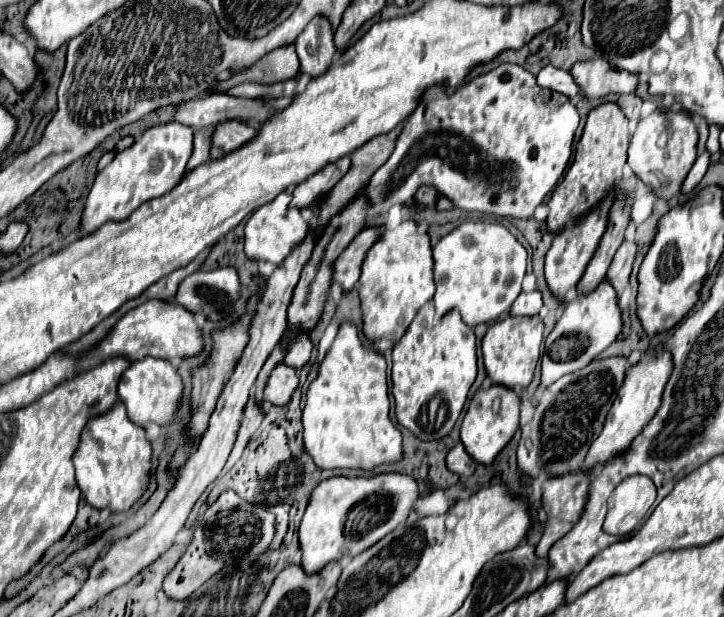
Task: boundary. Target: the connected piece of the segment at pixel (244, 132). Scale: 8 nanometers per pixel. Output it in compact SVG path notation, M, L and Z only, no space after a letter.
M220 121L220 125L214 127L212 143L210 143L210 159L224 157L224 153L230 153L232 149L238 149L244 145L244 141L252 139L256 135L256 129L244 121Z

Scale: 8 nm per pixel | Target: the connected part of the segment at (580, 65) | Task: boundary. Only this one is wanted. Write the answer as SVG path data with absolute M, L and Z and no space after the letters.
M600 57L590 61L578 61L570 69L570 75L580 87L582 97L588 99L600 99L610 93L632 93L638 85L638 77L634 73L618 71Z

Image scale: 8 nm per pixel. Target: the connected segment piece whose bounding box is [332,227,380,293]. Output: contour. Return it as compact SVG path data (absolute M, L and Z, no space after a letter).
M364 229L360 235L352 239L352 243L344 249L344 253L332 265L332 281L340 285L342 293L348 293L360 277L360 265L364 261L366 251L380 237L376 229Z

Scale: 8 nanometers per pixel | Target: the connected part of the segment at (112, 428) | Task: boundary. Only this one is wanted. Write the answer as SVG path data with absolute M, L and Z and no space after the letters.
M122 401L114 403L110 411L104 415L92 417L80 433L78 447L72 455L72 463L76 469L76 481L82 489L84 499L102 509L110 507L110 511L124 511L142 495L146 473L150 471L150 441L146 439L146 431L128 419L126 407Z

